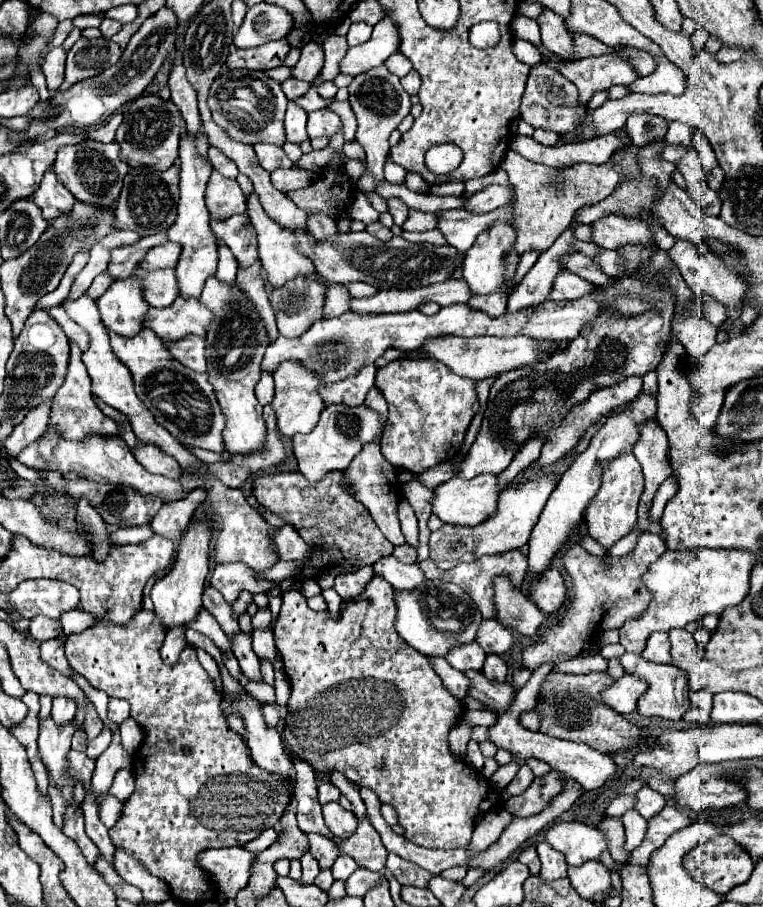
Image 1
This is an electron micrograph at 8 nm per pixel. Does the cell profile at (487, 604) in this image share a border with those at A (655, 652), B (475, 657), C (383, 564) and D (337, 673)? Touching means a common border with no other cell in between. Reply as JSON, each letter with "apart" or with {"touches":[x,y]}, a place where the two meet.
{"A":"apart","B":"apart","C":{"touches":[422,571]},"D":"apart"}

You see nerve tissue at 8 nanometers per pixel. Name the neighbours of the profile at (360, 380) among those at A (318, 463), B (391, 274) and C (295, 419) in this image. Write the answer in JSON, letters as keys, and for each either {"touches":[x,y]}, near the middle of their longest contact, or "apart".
{"A":{"touches":[345,404]},"B":"apart","C":{"touches":[322,396]}}

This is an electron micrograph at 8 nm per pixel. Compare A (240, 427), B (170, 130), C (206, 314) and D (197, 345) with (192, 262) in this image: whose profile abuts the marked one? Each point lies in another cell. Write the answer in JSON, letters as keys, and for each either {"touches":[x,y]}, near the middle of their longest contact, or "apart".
{"A":{"touches":[204,284]},"B":{"touches":[178,145]},"C":{"touches":[189,296]},"D":"apart"}

